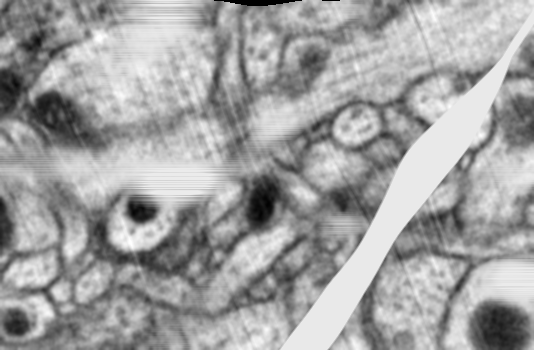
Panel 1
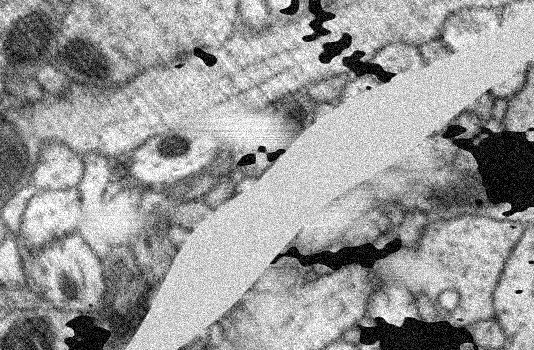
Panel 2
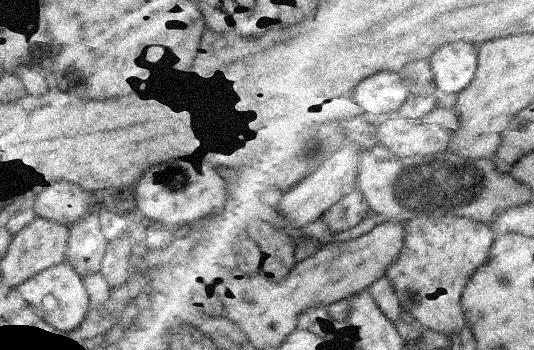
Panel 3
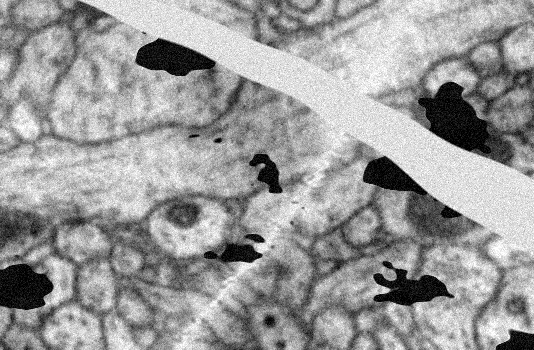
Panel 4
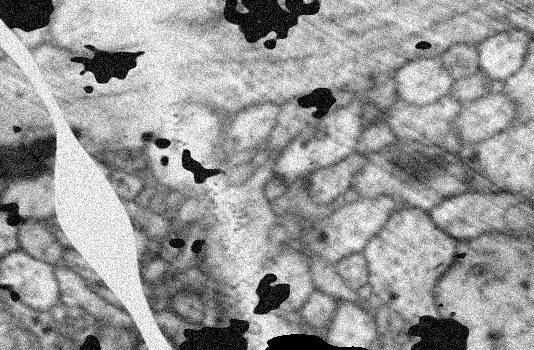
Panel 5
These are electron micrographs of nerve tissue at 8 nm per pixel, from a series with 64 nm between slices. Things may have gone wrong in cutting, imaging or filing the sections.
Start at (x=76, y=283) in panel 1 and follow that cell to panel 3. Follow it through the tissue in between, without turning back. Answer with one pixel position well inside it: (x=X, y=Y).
(x=115, y=267)

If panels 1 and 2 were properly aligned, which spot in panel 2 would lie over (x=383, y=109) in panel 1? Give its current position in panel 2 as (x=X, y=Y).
(x=419, y=49)

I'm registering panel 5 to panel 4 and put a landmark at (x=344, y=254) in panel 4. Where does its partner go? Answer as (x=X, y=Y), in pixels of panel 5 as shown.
(x=304, y=214)

